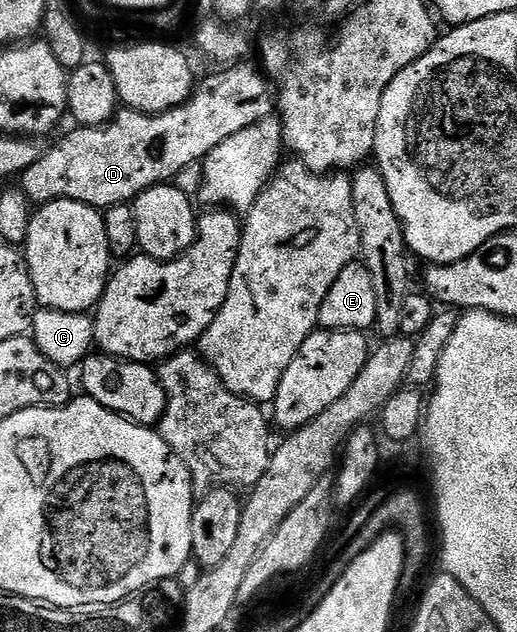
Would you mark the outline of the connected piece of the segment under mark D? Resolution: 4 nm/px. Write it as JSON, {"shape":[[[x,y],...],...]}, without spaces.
{"shape":[[[230,64],[222,70],[219,74],[210,74],[206,79],[197,83],[196,89],[190,95],[190,99],[184,104],[180,104],[171,110],[165,110],[163,114],[141,114],[139,110],[132,110],[129,108],[119,109],[118,113],[106,123],[105,126],[78,126],[70,130],[58,143],[55,144],[51,150],[47,149],[41,156],[40,160],[36,160],[36,164],[32,164],[32,168],[28,168],[20,175],[20,189],[30,197],[31,203],[45,204],[48,202],[55,202],[56,200],[64,200],[71,198],[80,204],[88,204],[93,206],[99,212],[105,212],[111,206],[124,206],[133,203],[138,195],[143,194],[148,188],[153,186],[161,186],[163,184],[170,184],[175,181],[174,177],[177,174],[185,172],[189,166],[197,167],[203,158],[206,158],[211,152],[212,148],[216,148],[220,144],[224,144],[224,140],[228,140],[228,136],[236,136],[236,132],[244,132],[244,128],[252,128],[252,124],[256,124],[260,120],[271,117],[276,110],[276,94],[272,89],[271,83],[268,81],[267,75],[263,73],[257,65],[242,66],[246,64]]]}

